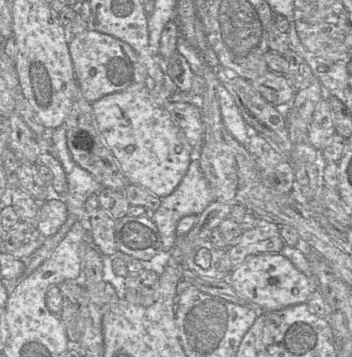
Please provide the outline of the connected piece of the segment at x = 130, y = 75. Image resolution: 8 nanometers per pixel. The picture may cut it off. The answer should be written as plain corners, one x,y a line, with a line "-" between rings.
89,28
84,33
69,36
68,48
77,83
90,103
111,93
143,88
150,82
146,68
134,49
114,36

